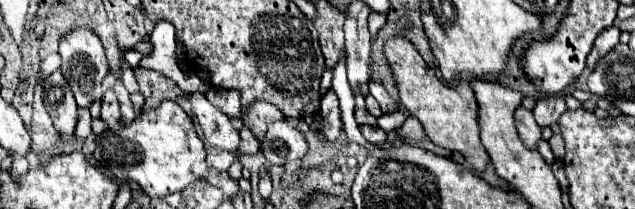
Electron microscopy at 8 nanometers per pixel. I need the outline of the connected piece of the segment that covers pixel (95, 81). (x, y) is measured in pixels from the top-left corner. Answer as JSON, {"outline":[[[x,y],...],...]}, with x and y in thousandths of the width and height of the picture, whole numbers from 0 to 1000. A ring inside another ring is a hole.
{"outline":[[[120,134],[107,172],[98,182],[94,201],[94,268],[98,268],[98,354],[104,392],[110,392],[110,431],[120,469],[123,517],[142,517],[148,478],[157,478],[164,431],[161,431],[161,383],[170,354],[170,297],[164,268],[164,230],[154,191],[151,163],[145,163],[139,134]]]}

